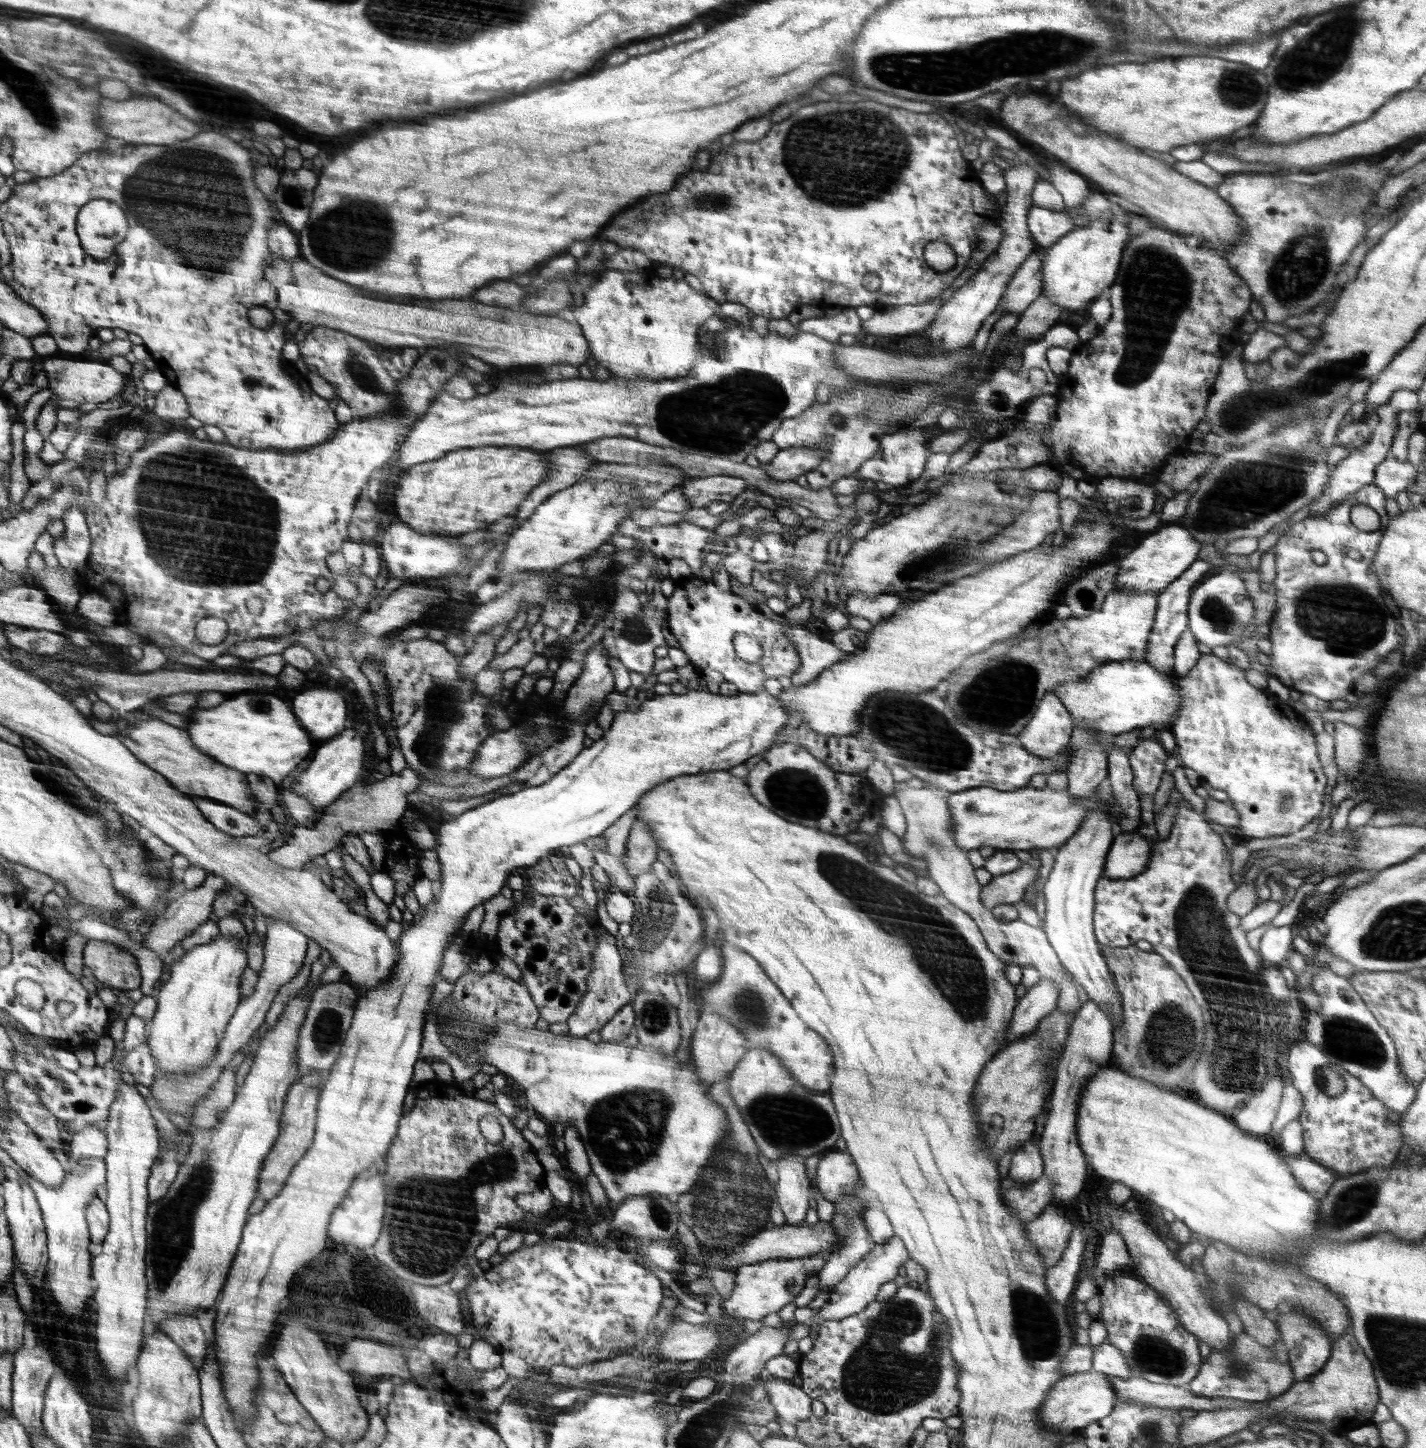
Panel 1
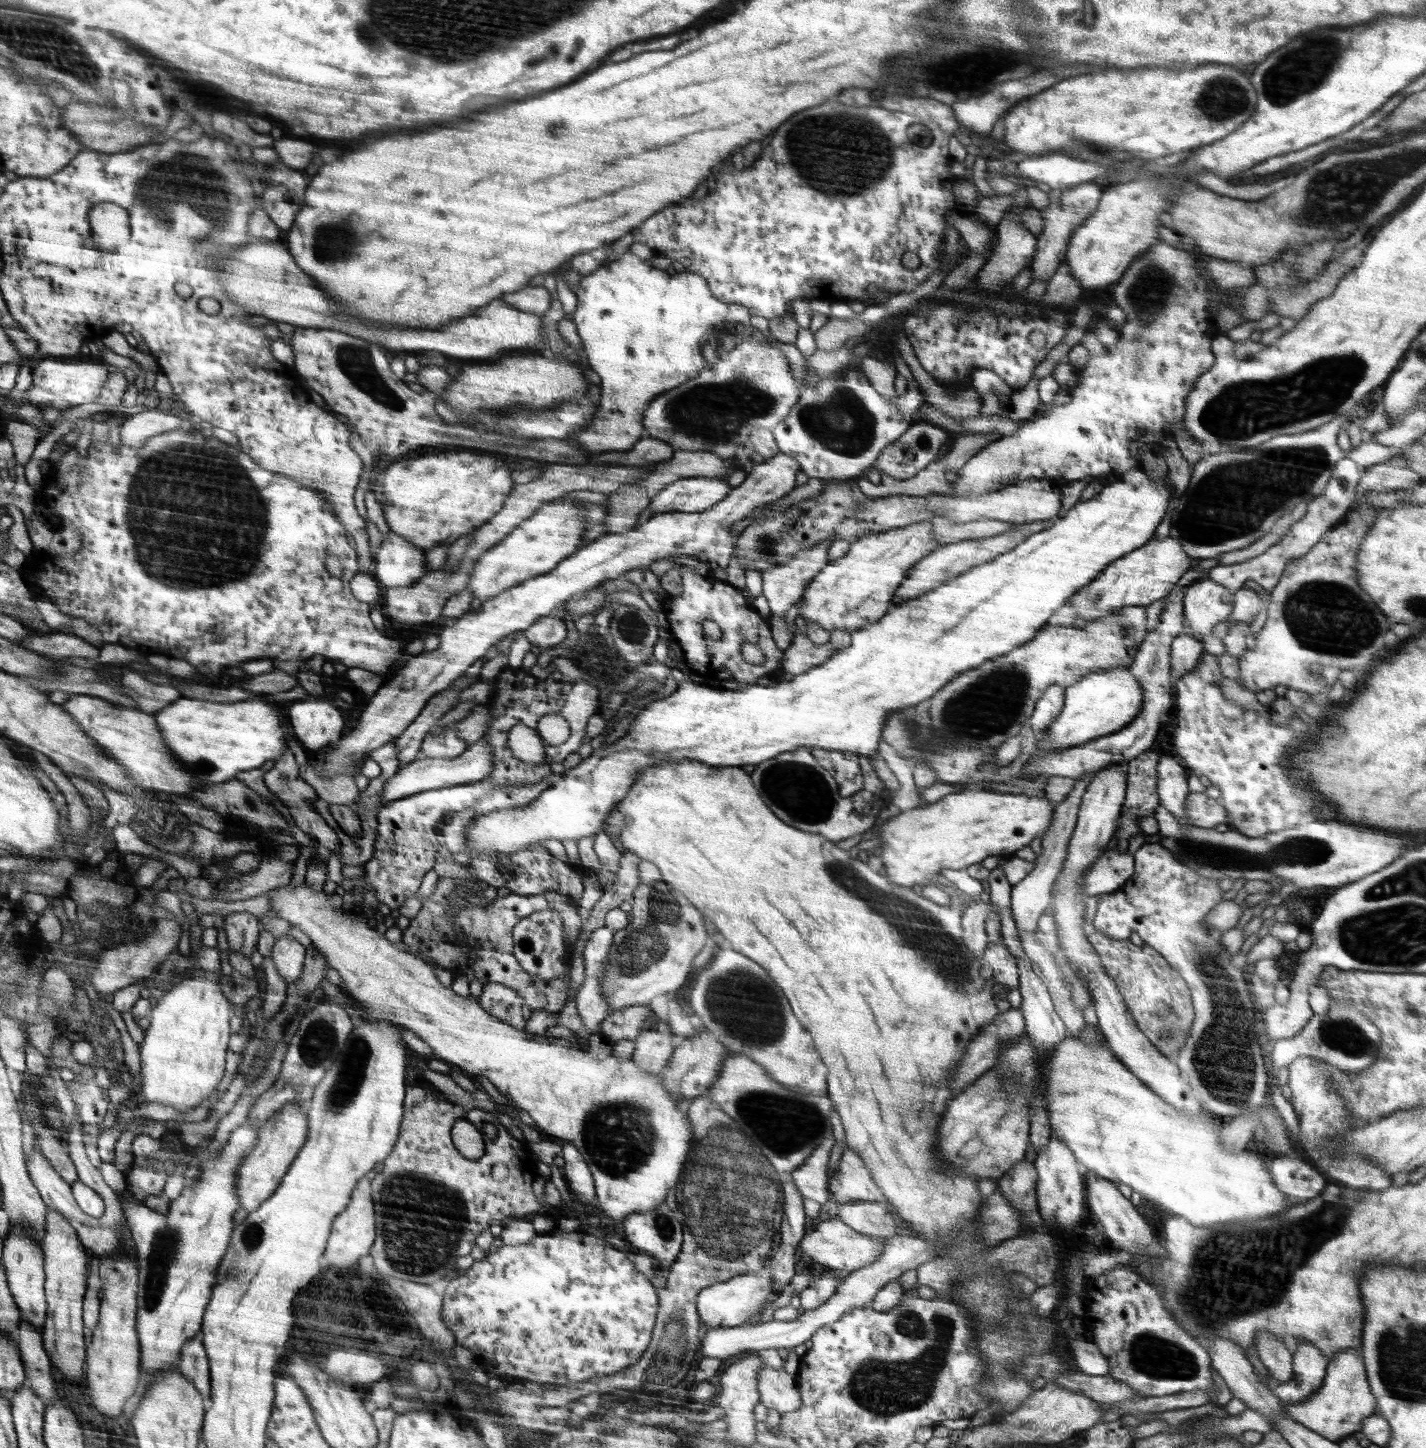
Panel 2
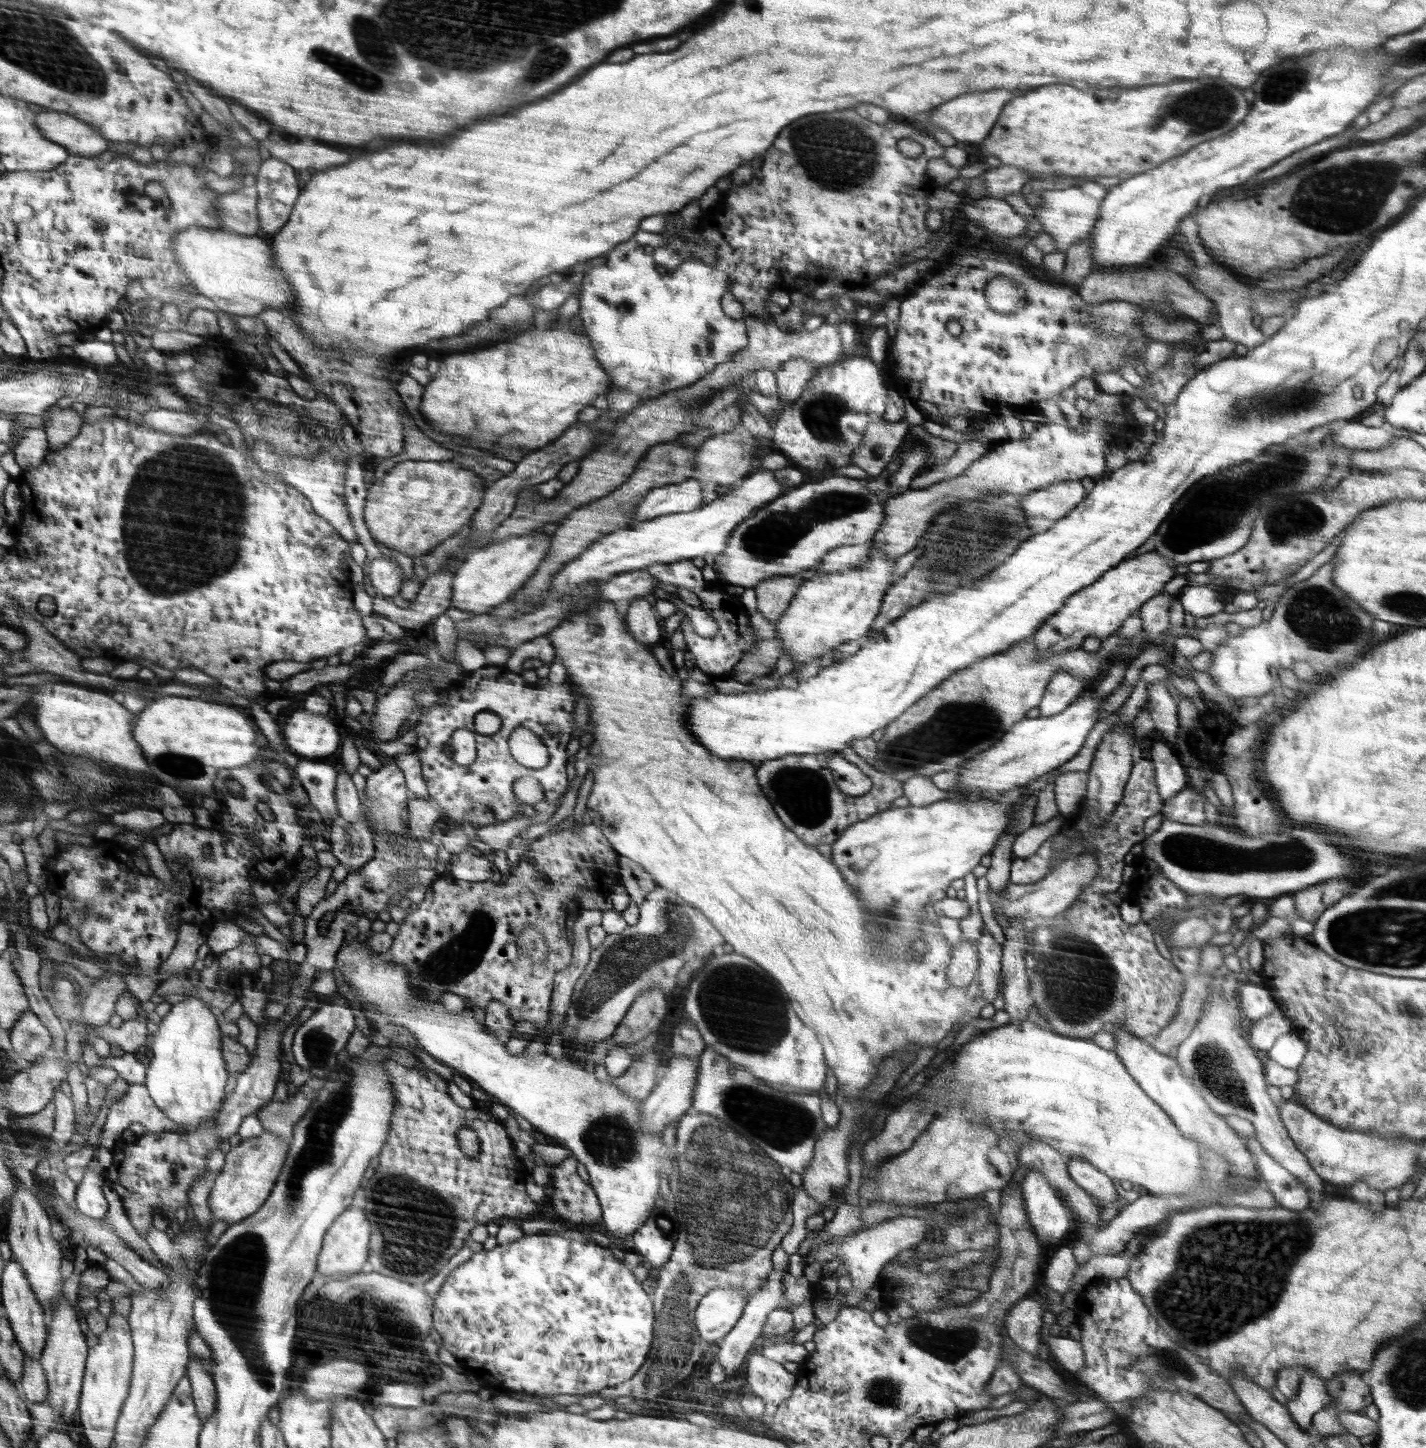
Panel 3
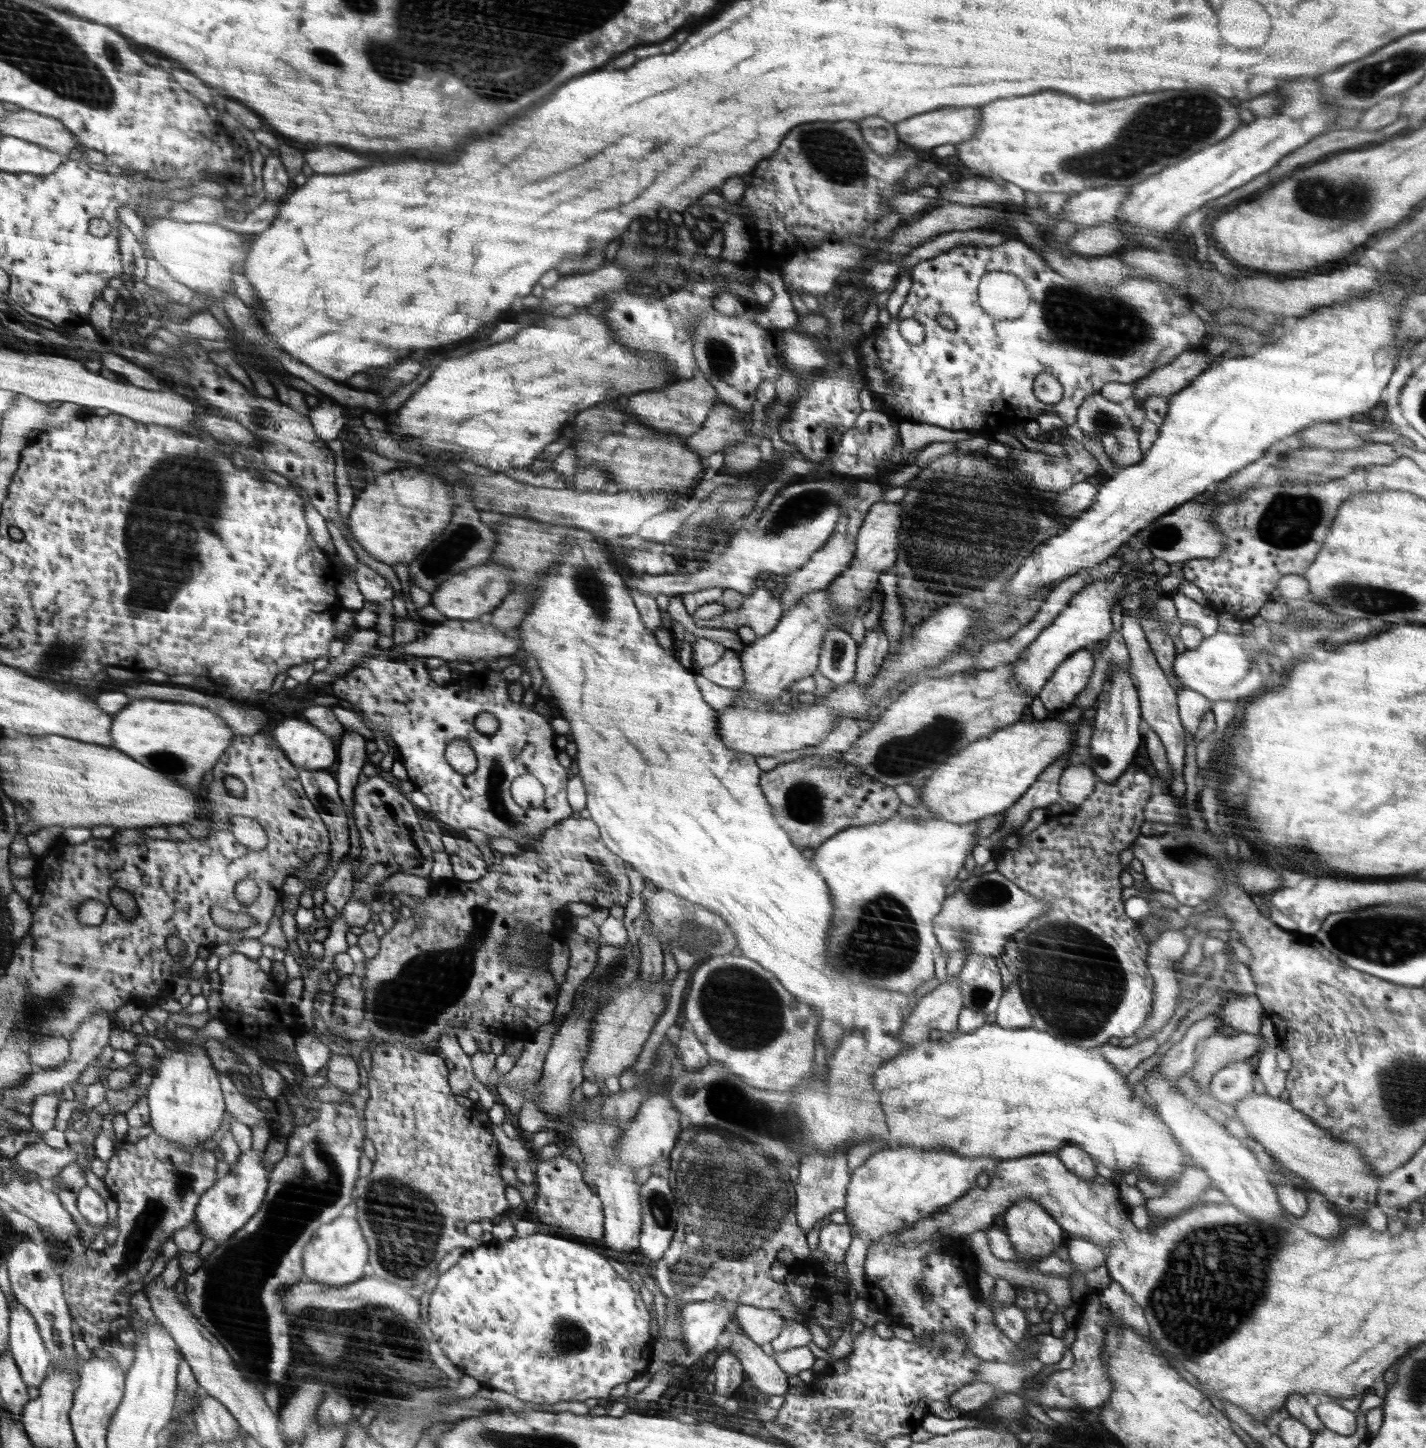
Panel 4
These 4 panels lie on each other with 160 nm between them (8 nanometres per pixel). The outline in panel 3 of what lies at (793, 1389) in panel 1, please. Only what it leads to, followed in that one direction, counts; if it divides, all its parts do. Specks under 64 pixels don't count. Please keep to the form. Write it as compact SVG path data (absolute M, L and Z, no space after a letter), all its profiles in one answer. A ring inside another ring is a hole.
M762 1353L748 1355L744 1373L744 1381L748 1382L751 1394L777 1406L789 1402L797 1385L796 1375Z

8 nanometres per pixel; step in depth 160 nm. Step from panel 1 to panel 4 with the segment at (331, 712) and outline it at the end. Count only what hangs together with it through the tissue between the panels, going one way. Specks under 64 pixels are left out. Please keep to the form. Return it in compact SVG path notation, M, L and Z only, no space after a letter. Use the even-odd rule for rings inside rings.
M286 719L276 722L271 731L285 757L298 770L323 770L336 760L334 740L309 721Z

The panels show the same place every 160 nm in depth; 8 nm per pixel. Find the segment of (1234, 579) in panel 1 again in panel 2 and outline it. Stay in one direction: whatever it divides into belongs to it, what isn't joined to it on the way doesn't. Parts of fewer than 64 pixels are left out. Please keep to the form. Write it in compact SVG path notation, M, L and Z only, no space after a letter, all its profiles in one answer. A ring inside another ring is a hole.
M1206 577L1192 582L1185 590L1183 613L1194 635L1212 634L1212 628L1230 616L1234 595Z

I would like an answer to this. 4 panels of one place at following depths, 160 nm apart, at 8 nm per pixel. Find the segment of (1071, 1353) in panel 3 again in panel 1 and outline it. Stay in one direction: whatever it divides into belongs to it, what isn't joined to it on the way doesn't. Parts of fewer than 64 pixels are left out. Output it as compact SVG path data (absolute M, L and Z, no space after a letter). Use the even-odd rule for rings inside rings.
M1108 1341L1095 1345L1092 1353L1092 1371L1106 1373L1110 1378L1134 1378L1132 1369L1126 1364L1123 1352Z

